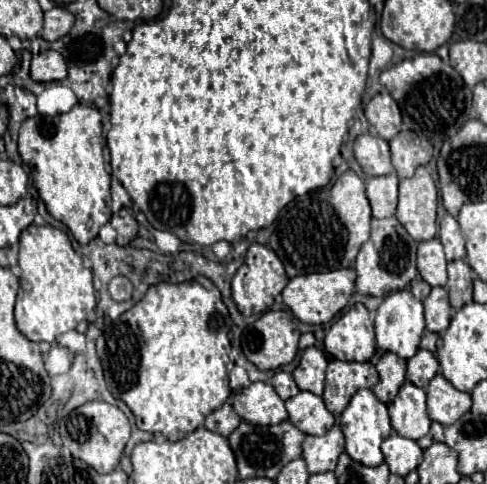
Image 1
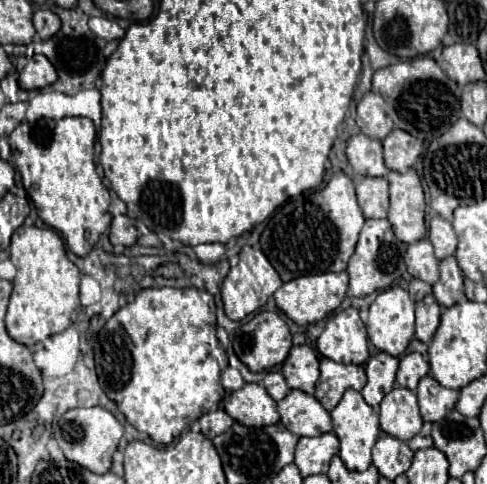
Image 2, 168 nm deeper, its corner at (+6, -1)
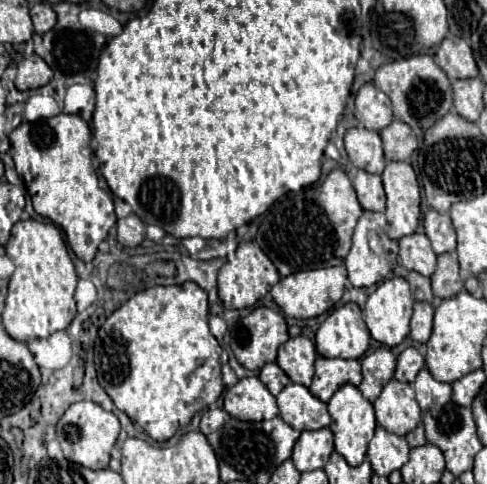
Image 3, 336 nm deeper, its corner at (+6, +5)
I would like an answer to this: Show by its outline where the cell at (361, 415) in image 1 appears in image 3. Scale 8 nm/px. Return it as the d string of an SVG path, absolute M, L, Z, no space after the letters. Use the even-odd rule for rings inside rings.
M345 384L341 386L333 398L327 402L327 408L329 408L329 414L333 418L331 422L331 430L333 430L333 436L335 436L335 450L351 464L351 466L359 466L363 460L365 460L365 454L367 454L367 444L369 440L373 438L373 432L375 432L375 412L373 412L373 404L369 400L363 398L363 394L359 392L357 386L353 384Z

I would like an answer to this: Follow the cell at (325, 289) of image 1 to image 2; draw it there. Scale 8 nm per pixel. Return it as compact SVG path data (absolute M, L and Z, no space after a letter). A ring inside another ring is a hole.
M327 272L327 274L315 274L315 276L301 276L295 278L287 284L283 284L273 296L277 302L277 308L281 312L285 312L295 324L299 326L307 326L313 322L321 322L327 314L331 314L335 308L339 308L339 304L343 302L345 294L347 294L347 284L349 284L349 276L347 272Z

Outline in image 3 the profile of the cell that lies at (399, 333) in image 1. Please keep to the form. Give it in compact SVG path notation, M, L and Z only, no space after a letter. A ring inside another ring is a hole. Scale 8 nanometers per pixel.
M395 276L381 282L365 304L365 324L371 336L389 348L397 346L409 334L413 304L405 278Z

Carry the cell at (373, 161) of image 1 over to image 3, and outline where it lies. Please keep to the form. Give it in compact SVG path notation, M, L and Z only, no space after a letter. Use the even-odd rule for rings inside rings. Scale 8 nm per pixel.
M351 128L345 134L345 150L349 154L349 160L369 172L369 174L381 174L385 168L381 138L377 132L367 128Z

